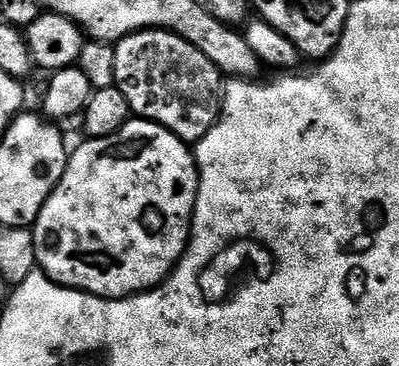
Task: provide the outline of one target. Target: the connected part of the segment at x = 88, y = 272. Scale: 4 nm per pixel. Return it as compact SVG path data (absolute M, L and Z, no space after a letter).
M129 119L114 135L93 137L85 140L85 142L85 145L80 145L77 149L71 150L68 166L58 183L58 187L54 187L50 199L46 199L46 203L42 207L38 231L32 234L36 264L57 285L64 285L68 289L81 289L84 293L93 293L95 297L123 299L135 297L138 293L147 293L149 289L161 285L172 274L173 269L176 268L176 265L182 259L182 255L188 249L188 241L192 237L192 216L194 215L196 196L200 186L200 171L196 167L193 150L182 138L171 133L166 127L143 119Z

